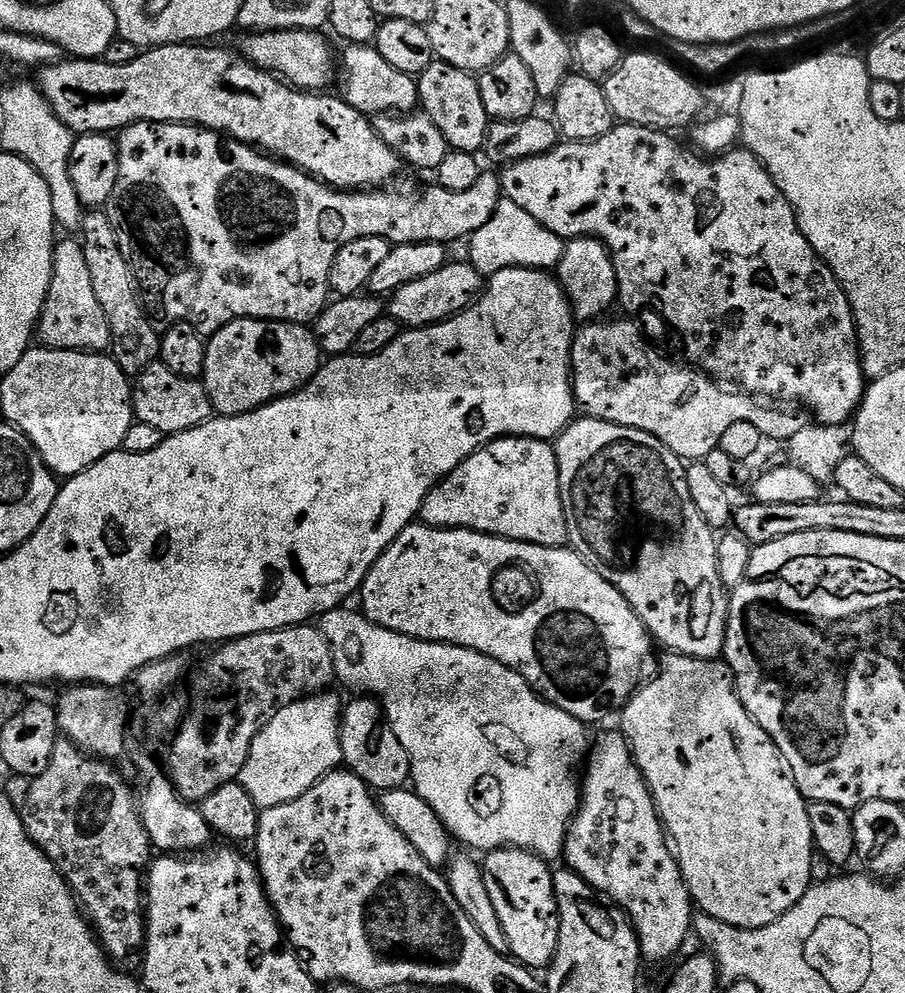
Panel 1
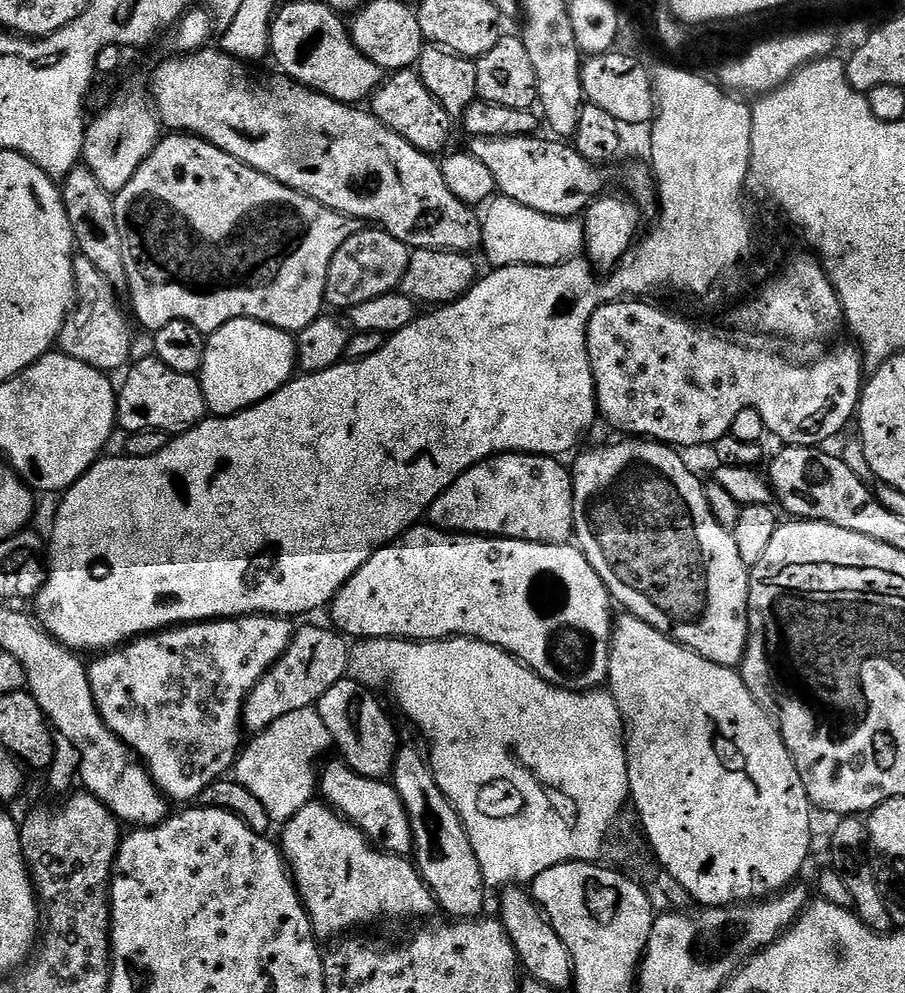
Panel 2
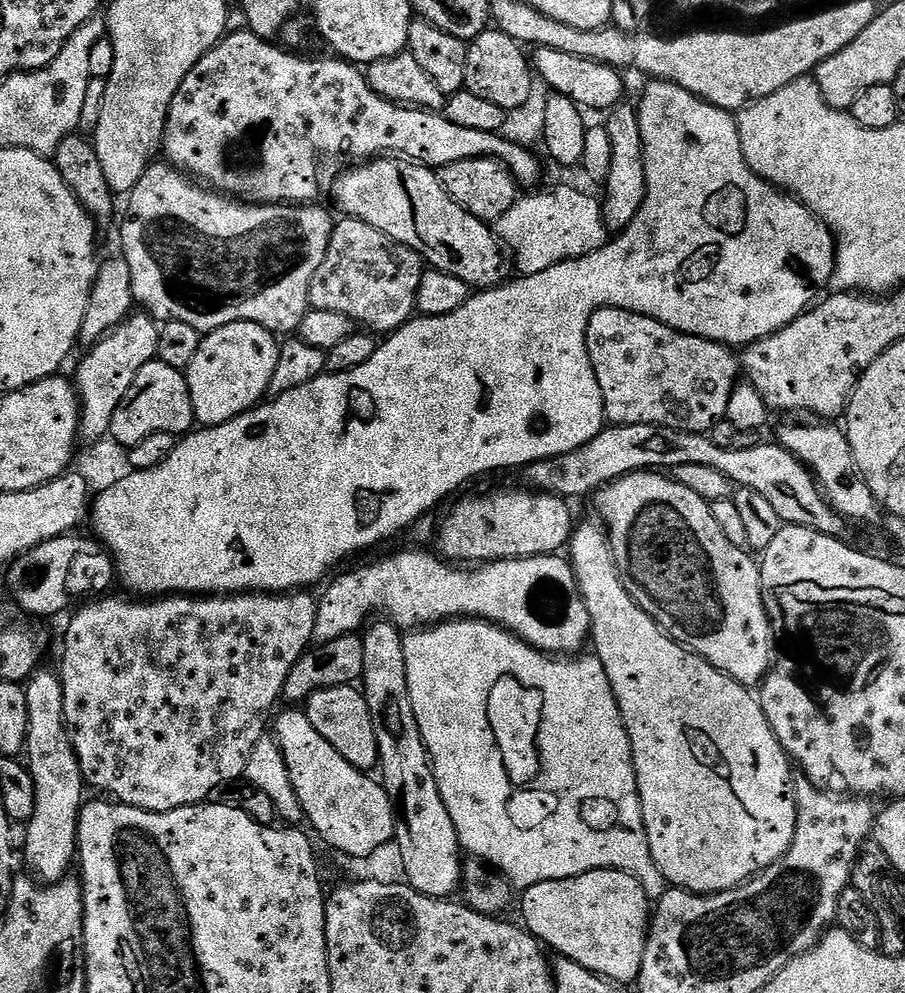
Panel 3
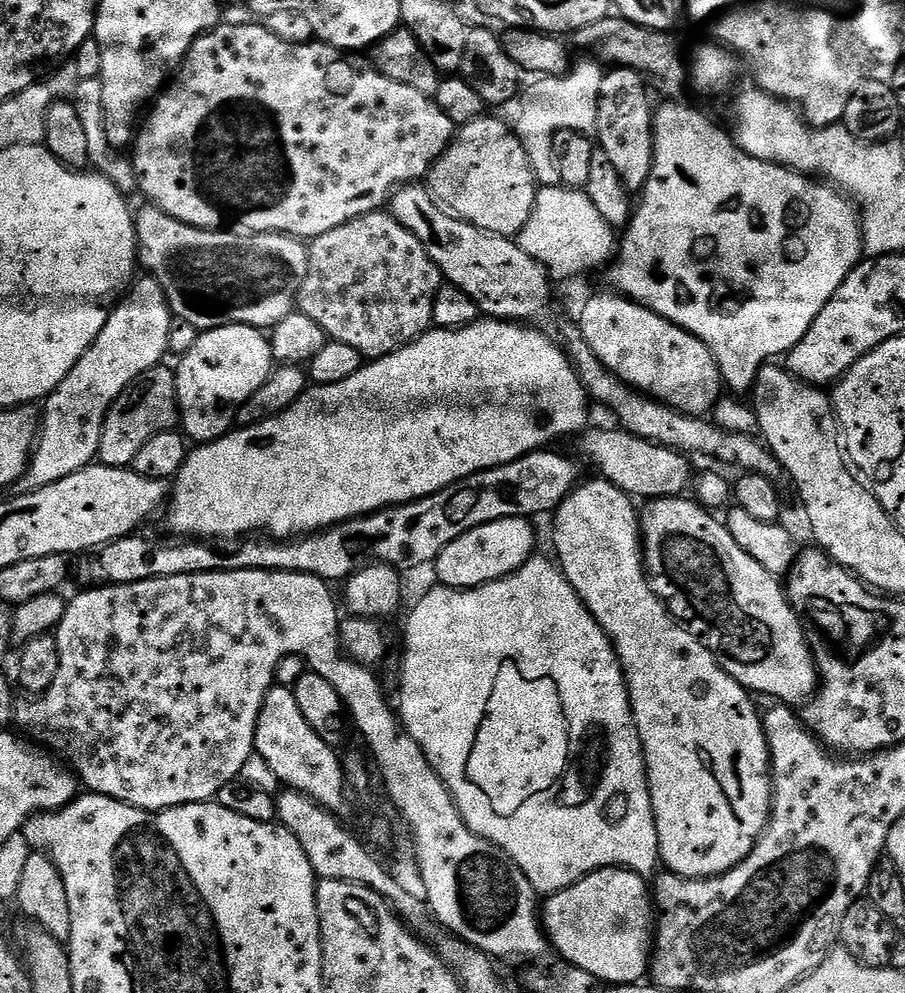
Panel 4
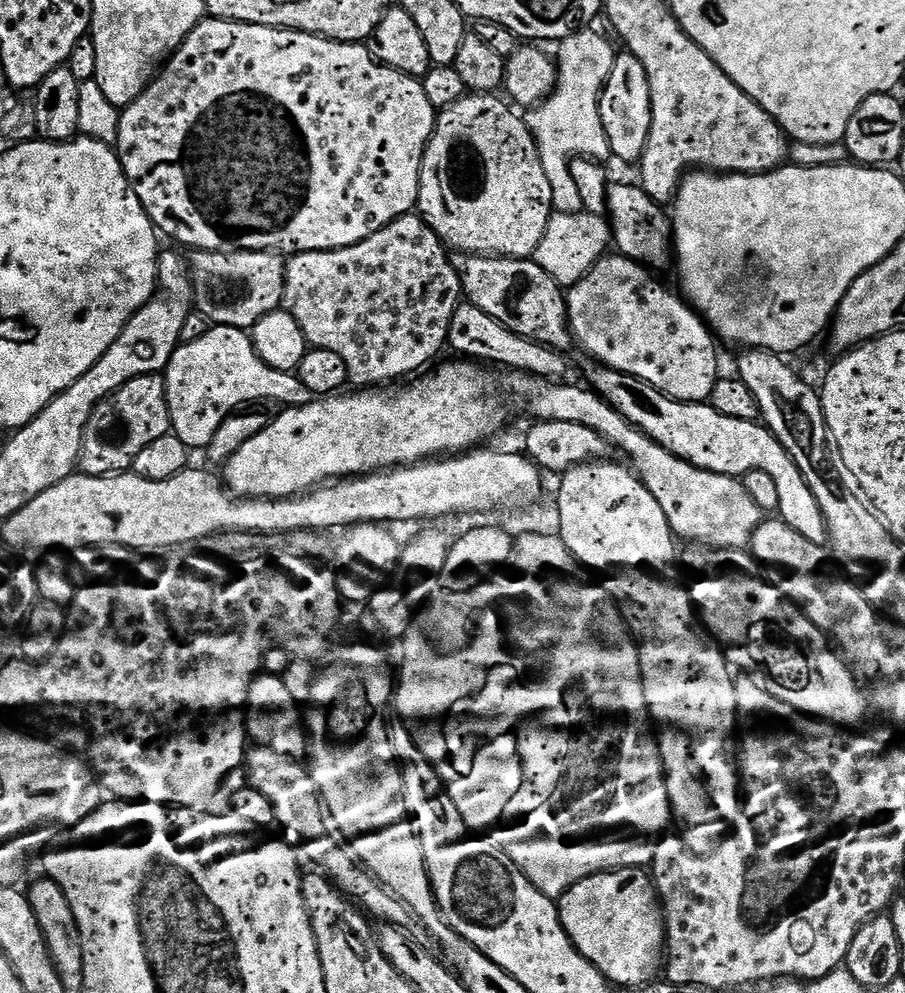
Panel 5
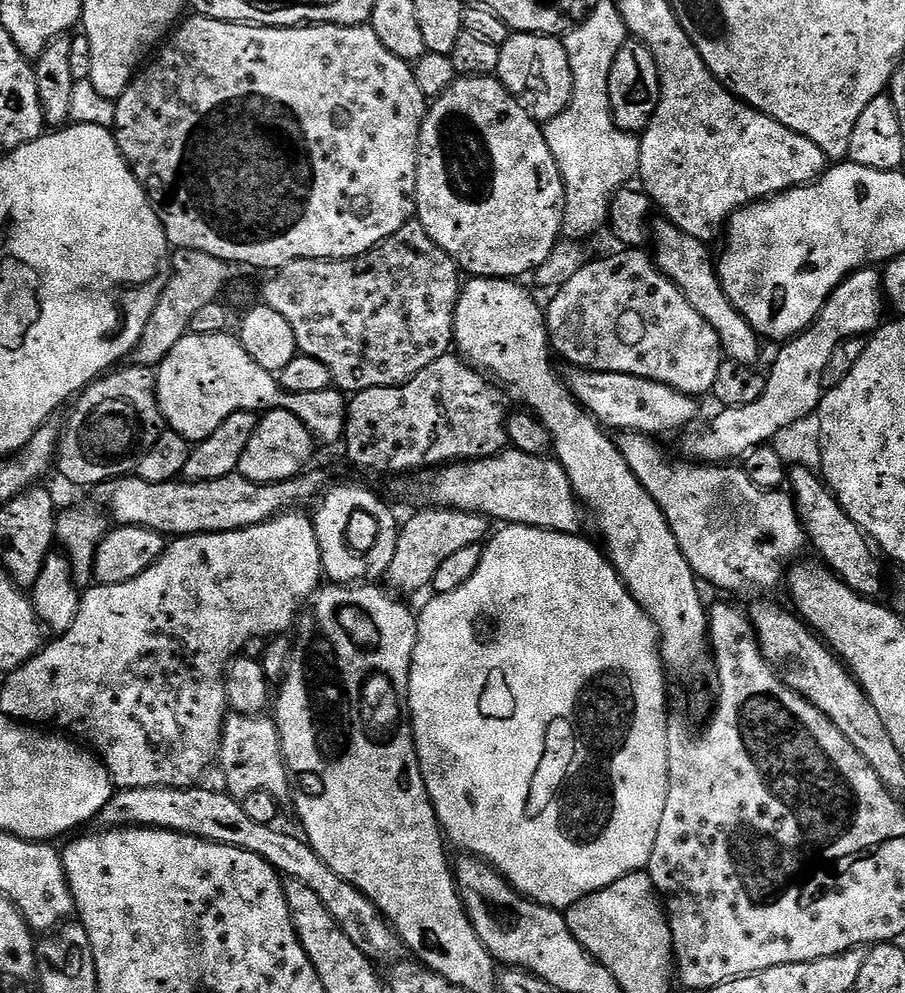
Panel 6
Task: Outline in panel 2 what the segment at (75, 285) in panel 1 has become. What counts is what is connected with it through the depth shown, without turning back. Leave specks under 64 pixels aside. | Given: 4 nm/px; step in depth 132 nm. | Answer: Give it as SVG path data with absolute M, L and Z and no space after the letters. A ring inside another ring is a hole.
M77 255L74 262L74 274L76 275L76 303L72 311L68 313L68 317L64 319L58 341L59 351L78 362L86 362L94 366L100 372L115 374L120 367L123 369L133 359L133 325L126 312L124 317L124 312L116 301L117 289L113 288L111 282L101 274L98 266L90 262L90 258Z

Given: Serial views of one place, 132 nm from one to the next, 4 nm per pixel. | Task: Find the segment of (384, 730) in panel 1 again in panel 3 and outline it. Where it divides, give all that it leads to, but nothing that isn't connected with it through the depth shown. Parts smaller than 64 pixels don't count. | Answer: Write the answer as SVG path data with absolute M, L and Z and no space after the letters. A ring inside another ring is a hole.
M356 686L323 688L306 701L306 711L314 730L350 762L350 766L371 773L379 765L378 738L374 738L374 722L370 722L370 706L366 706L363 691Z

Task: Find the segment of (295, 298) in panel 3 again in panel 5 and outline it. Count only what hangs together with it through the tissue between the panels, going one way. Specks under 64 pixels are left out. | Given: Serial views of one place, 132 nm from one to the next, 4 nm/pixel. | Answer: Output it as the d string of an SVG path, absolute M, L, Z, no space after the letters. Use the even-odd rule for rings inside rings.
M193 251L192 298L195 311L201 312L213 325L250 330L266 314L277 311L284 299L283 255L275 252Z

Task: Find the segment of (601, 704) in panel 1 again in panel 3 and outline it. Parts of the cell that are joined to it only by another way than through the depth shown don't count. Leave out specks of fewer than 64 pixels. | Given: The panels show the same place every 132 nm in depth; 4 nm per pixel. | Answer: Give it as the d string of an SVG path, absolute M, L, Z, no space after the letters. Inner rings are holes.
M412 550L416 552L404 552L401 556L392 556L389 560L376 560L373 564L368 564L365 568L356 568L353 572L344 572L328 589L324 592L324 597L319 597L316 606L316 617L314 618L314 634L313 641L316 644L325 644L326 642L334 642L334 638L342 638L349 634L356 634L361 631L369 623L370 618L379 614L385 620L391 620L397 628L401 630L423 630L429 626L435 626L441 622L449 620L459 620L461 618L483 618L489 622L495 622L508 631L513 632L519 640L524 640L533 648L537 648L540 652L549 654L576 654L581 651L583 644L587 645L590 640L592 623L590 622L590 614L586 610L586 602L582 598L582 594L576 585L576 575L572 569L571 563L567 559L563 560L563 555L553 554L551 556L527 556L521 560L492 560L489 564L479 566L457 566L455 563L449 562L439 555L433 554L428 550Z

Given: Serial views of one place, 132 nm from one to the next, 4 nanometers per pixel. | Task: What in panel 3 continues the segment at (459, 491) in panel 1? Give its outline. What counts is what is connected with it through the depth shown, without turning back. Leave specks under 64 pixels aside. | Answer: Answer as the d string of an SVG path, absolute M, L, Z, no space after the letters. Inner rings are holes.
M527 487L508 488L505 492L490 492L486 496L470 496L466 500L460 500L452 508L452 513L438 524L438 531L434 537L435 551L439 553L443 559L449 562L459 562L464 566L479 566L489 564L492 560L521 560L527 556L551 556L561 551L560 547L567 545L572 539L574 531L574 519L572 520L572 512L568 509L569 501L563 496L554 496L550 492L538 492L529 490Z

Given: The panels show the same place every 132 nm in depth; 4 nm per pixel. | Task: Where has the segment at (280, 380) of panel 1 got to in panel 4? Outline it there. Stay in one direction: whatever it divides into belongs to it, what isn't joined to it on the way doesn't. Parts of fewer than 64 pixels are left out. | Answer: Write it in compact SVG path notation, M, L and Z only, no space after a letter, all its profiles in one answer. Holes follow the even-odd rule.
M245 324L209 328L197 335L194 346L190 346L186 355L179 357L177 364L180 365L175 365L174 368L176 403L180 405L179 423L182 425L182 431L189 441L197 445L209 444L219 436L228 435L236 419L236 411L251 398L258 386L262 386L262 382L266 382L274 367L272 342L261 329Z

